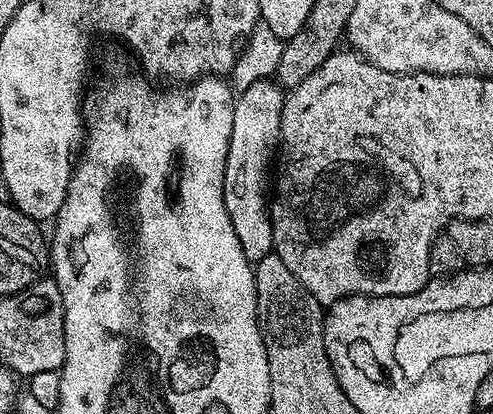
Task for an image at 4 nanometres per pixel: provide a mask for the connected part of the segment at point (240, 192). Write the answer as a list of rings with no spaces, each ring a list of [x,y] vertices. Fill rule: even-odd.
[[[275,80],[259,81],[251,87],[239,90],[232,110],[234,127],[230,151],[226,157],[224,172],[224,202],[234,223],[234,231],[242,243],[244,254],[249,261],[261,261],[272,248],[272,215],[270,212],[270,173],[268,164],[273,164],[280,144],[282,131],[282,107],[285,90]]]

